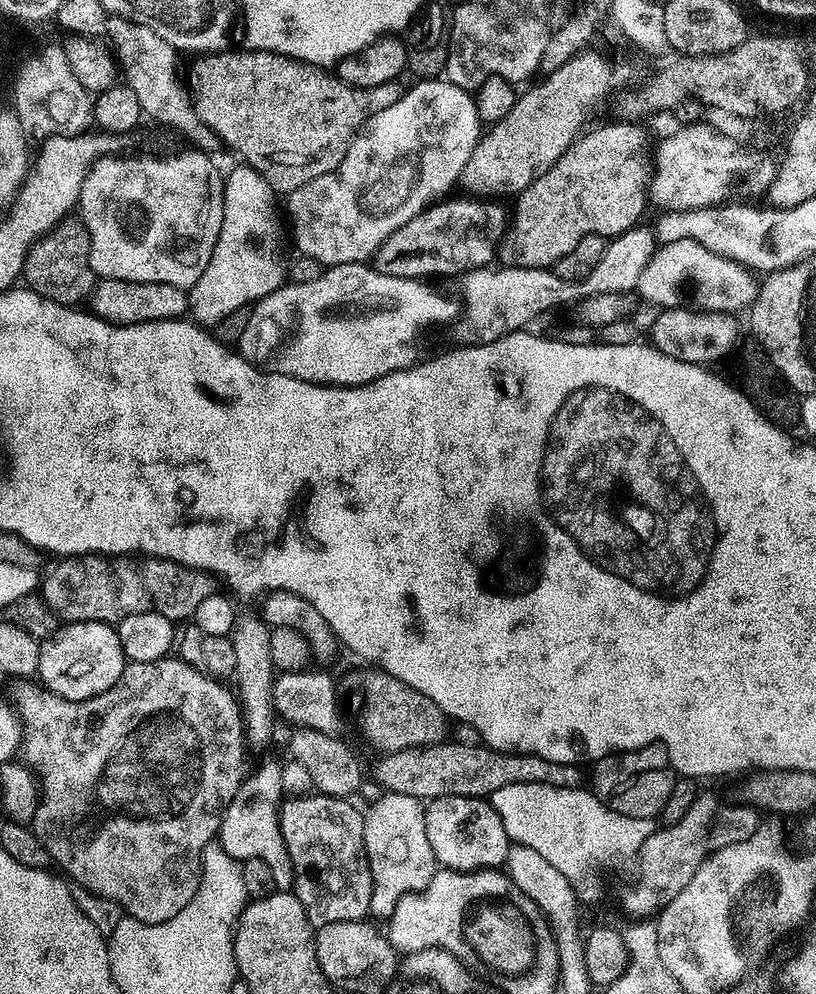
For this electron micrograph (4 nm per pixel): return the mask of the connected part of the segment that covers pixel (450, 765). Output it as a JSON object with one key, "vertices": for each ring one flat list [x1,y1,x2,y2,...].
{"vertices":[[427,744,424,748,407,748,401,752,389,752,379,757,376,764,376,780,384,792,410,794,422,802,437,800,439,796,479,796,491,798,502,786,538,782,563,788,579,788,582,780,577,765,550,762,534,754,499,752,476,744]]}

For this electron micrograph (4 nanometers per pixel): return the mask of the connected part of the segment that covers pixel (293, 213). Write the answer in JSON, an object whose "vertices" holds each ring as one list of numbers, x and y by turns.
{"vertices":[[420,78,415,83,409,92,408,89,401,91,393,104,372,113,360,125,342,162,333,172,322,174,322,178,314,178,314,182,306,182,306,186,298,186,298,190,287,193,286,216,299,255,310,256,325,266,371,261,378,246,390,238,394,230,406,226,410,218,443,197,463,175,464,166,482,135,482,121,476,113,473,93,446,78]]}

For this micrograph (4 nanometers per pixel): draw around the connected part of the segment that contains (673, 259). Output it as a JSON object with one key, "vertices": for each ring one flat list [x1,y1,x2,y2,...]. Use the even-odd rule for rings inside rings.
{"vertices":[[693,240,660,244,638,275,635,291,639,299,660,304,661,309,675,308,681,303,680,291,684,284,696,287,697,305,716,312,735,313,735,308,747,309,755,300,758,280,749,269,732,260,717,262,710,250],[753,276,753,277,752,277]]}

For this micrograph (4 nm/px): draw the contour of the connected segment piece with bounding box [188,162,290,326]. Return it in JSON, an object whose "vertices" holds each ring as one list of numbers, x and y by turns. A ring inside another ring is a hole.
{"vertices":[[240,162,237,165,232,173,224,176,224,217,214,254,206,270,202,270,202,278,198,278,196,285,188,292,191,319,201,326,213,326,220,319,234,317,239,308,247,309,253,302,266,298,286,283,290,260,284,257,286,224,281,209,280,212,276,209,278,193,272,189,270,182,266,182,266,178,262,178,247,164]]}

